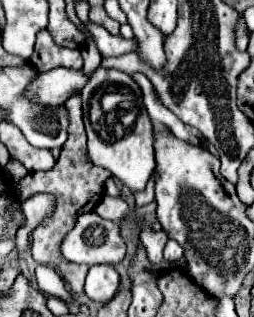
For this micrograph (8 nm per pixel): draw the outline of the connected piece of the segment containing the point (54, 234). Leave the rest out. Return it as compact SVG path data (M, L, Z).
M70 97L66 103L64 103L66 111L68 111L68 139L62 147L62 153L56 161L56 165L50 169L50 171L42 171L42 173L28 173L18 185L16 185L16 191L18 191L18 201L24 201L28 199L30 195L34 193L50 193L54 195L54 211L50 217L44 219L42 225L38 225L32 233L32 257L36 263L40 265L48 265L48 267L54 267L60 277L70 285L72 293L80 295L82 293L82 287L84 287L84 277L88 273L88 267L86 265L78 265L78 263L70 263L62 257L60 253L60 243L64 241L64 237L68 235L68 231L72 229L72 225L76 223L78 215L82 211L88 211L90 207L94 209L96 203L102 199L104 195L104 183L106 179L110 177L108 169L102 169L98 165L94 165L90 159L88 159L88 149L86 149L86 133L84 133L84 123L82 123L82 107L80 107L80 97Z

